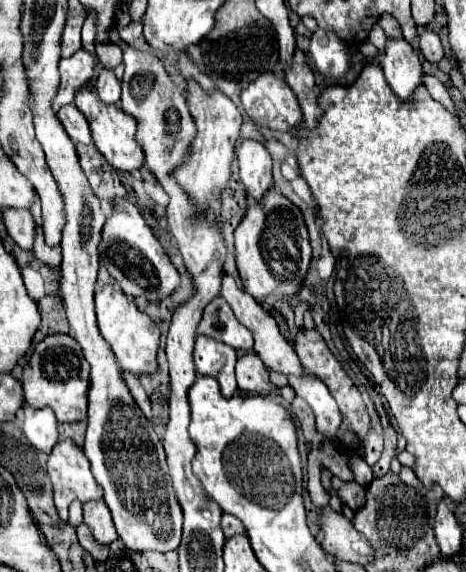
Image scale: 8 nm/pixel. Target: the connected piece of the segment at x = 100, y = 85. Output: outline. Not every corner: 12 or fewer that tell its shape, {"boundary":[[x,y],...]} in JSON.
{"boundary":[[102,70],[96,92],[104,104],[118,104],[120,82]]}

